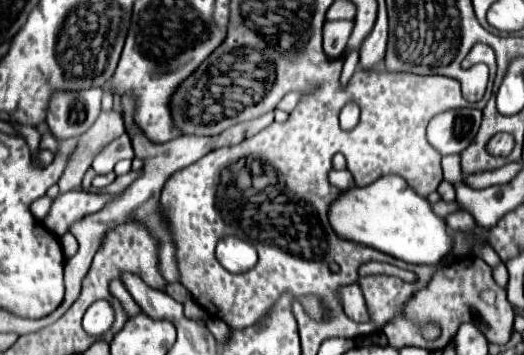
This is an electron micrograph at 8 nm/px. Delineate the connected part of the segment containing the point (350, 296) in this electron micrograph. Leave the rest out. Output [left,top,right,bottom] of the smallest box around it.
[341,282,371,322]

